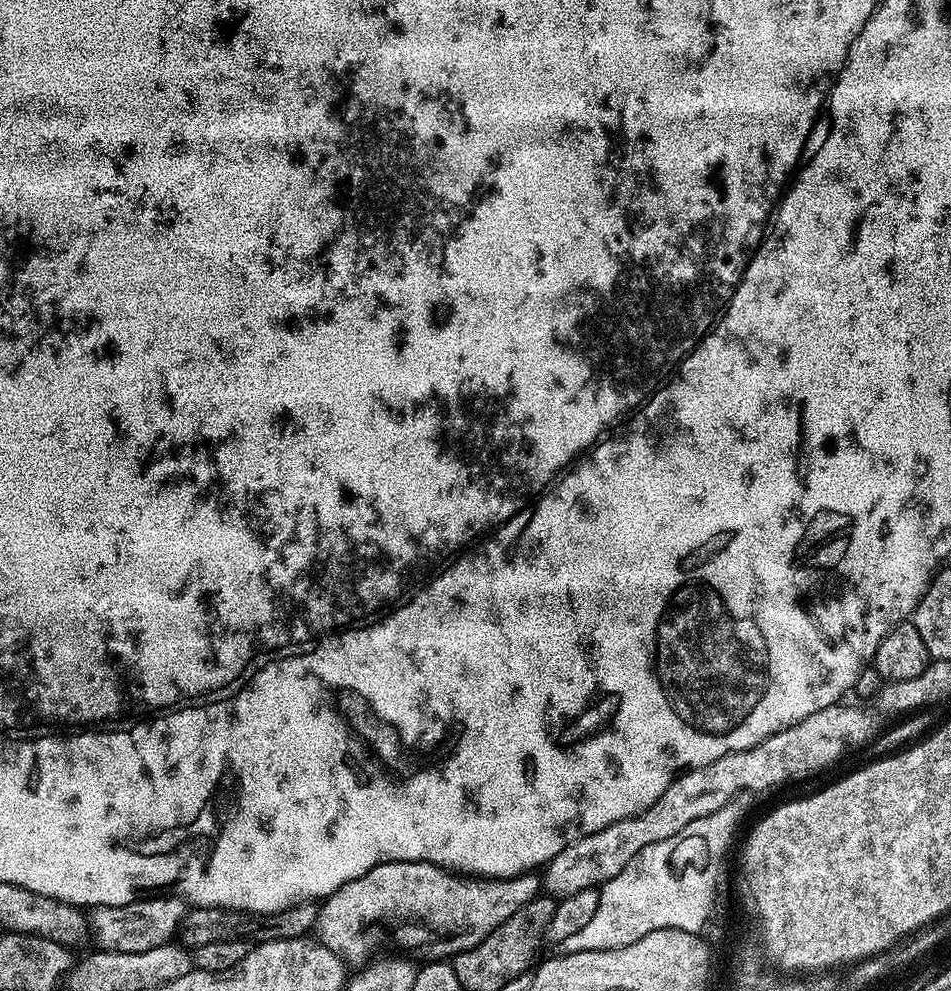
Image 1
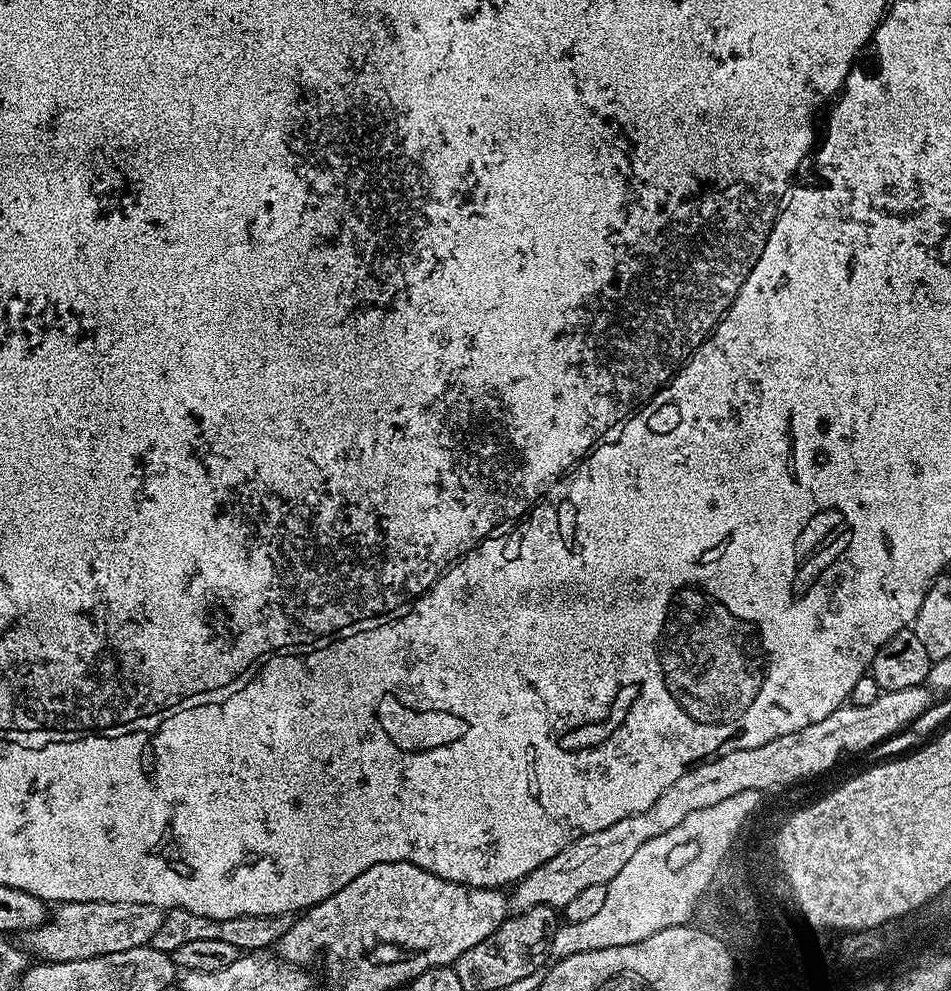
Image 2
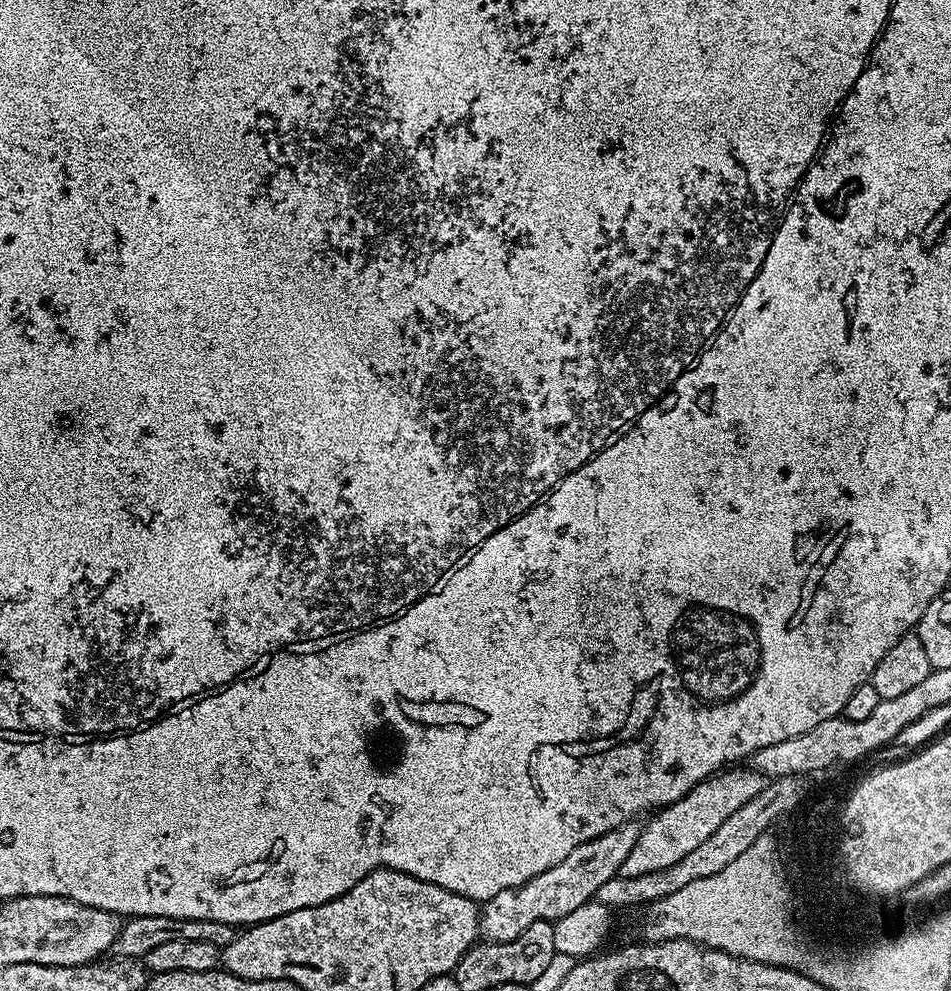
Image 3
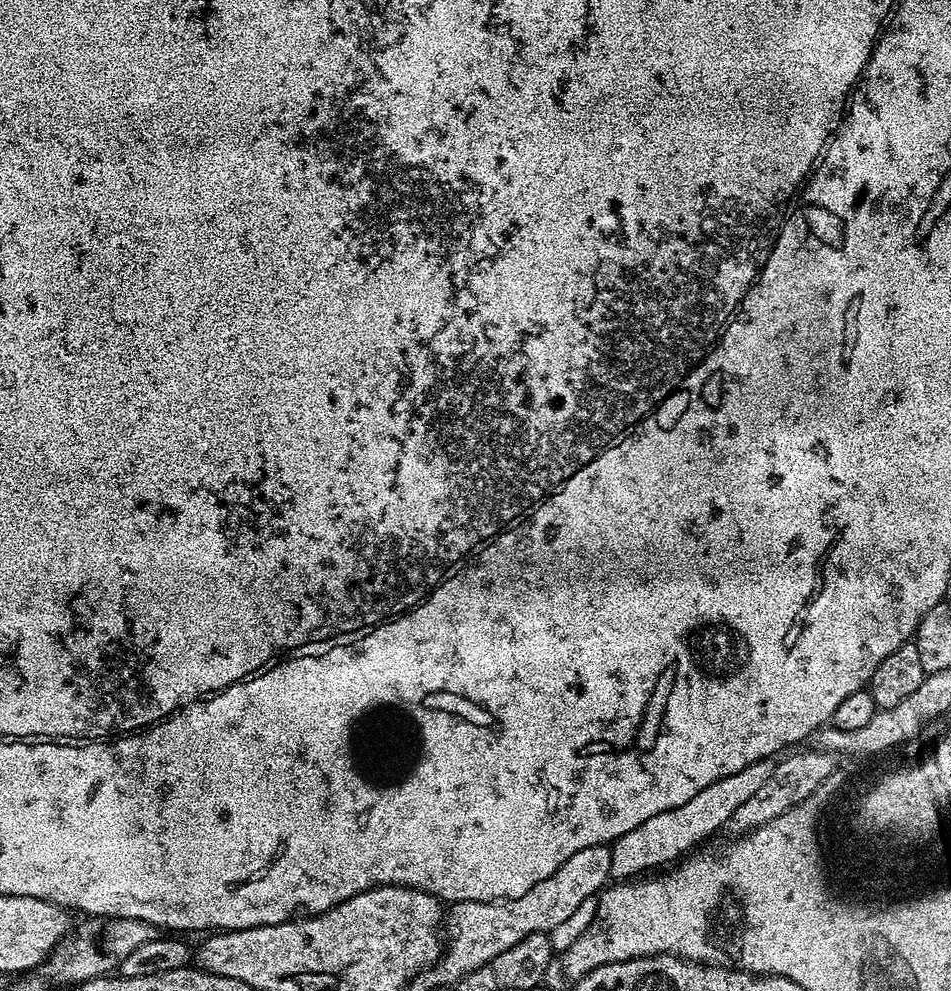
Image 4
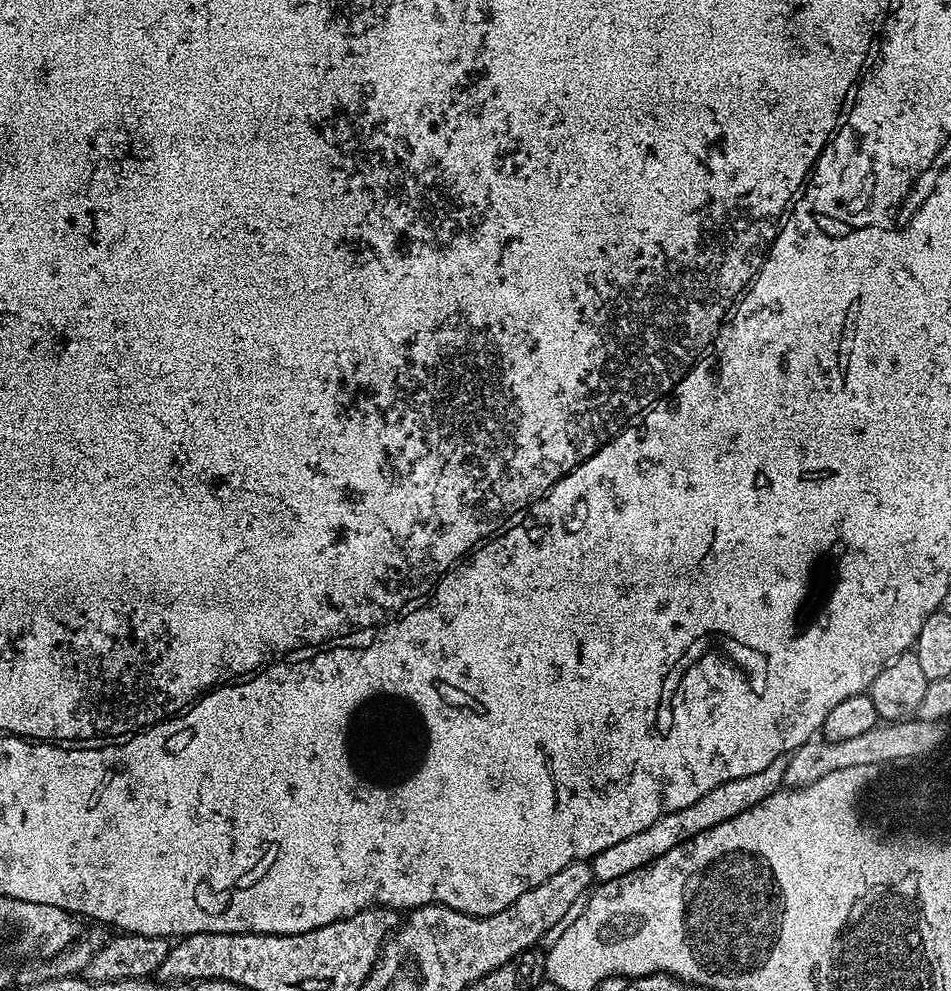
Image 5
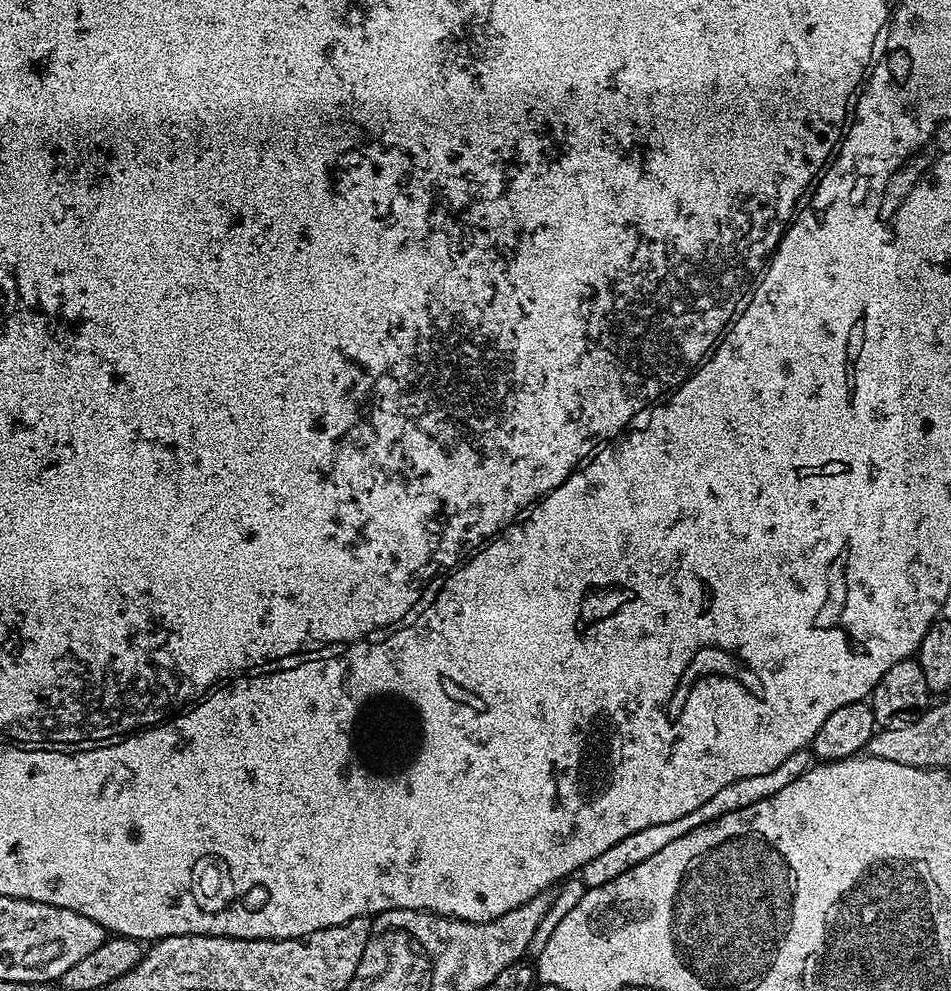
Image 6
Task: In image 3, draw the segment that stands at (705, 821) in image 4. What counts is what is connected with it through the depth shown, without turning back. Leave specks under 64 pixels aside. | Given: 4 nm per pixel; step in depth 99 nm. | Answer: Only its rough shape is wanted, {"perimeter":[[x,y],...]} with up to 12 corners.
{"perimeter":[[751,766],[709,776],[641,827],[619,875],[682,862],[758,798]]}

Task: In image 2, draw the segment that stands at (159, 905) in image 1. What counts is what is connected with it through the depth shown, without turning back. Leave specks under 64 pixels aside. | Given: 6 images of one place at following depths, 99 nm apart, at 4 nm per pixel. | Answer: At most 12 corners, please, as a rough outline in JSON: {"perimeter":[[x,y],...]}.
{"perimeter":[[70,900],[22,936],[44,962],[151,945],[166,919],[138,902]]}

